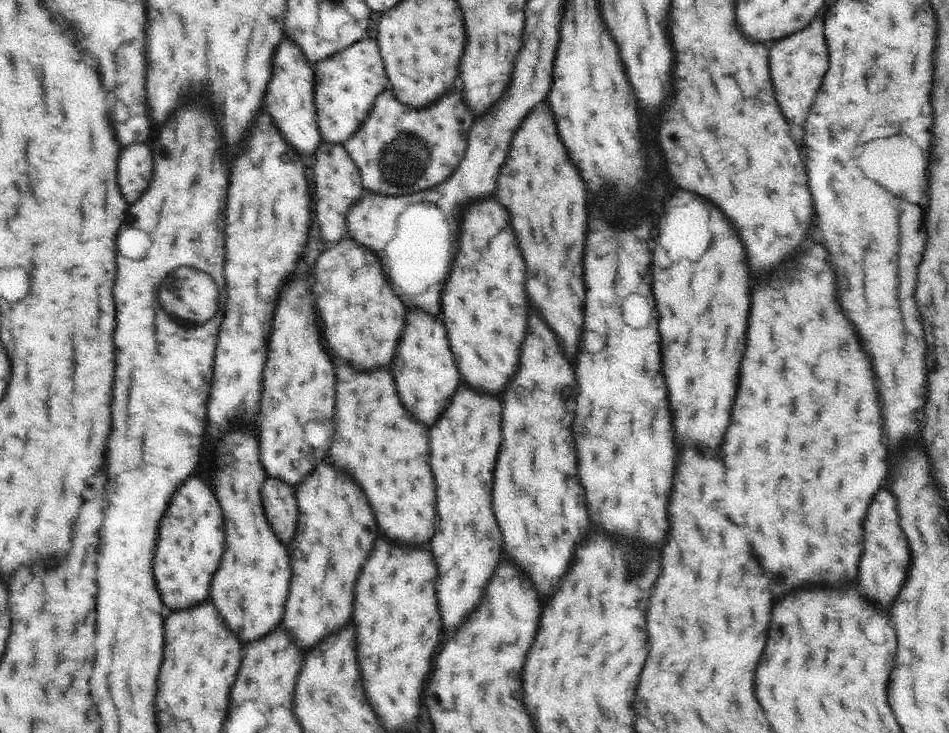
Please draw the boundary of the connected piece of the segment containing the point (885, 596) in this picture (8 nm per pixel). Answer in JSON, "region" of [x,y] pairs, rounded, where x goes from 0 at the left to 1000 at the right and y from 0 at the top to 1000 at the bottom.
{"region":[[[927,666],[925,674],[921,677],[919,688],[915,690],[913,709],[910,709],[910,756],[906,764],[906,783],[904,783],[908,810],[915,819],[936,829],[942,821],[942,816],[946,813],[946,808],[957,786],[959,761],[961,761],[959,745],[948,720],[944,682],[938,668]]]}

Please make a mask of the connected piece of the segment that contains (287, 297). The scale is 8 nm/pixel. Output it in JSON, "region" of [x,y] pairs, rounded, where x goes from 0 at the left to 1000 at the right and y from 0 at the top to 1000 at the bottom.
{"region":[[[314,377],[306,382],[301,393],[295,398],[295,409],[291,417],[291,431],[287,439],[287,458],[282,469],[282,491],[278,502],[278,532],[274,546],[274,565],[272,565],[272,584],[274,589],[274,628],[287,652],[297,652],[308,663],[316,660],[322,647],[331,641],[331,633],[344,625],[346,611],[352,598],[352,497],[346,480],[339,472],[339,458],[335,450],[333,423],[331,423],[331,404],[329,387],[322,377]]]}

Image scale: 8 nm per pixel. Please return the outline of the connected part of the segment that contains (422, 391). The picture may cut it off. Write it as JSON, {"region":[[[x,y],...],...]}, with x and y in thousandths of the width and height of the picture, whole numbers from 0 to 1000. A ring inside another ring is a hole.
{"region":[[[432,420],[428,426],[428,445],[411,505],[417,516],[419,540],[424,543],[428,559],[434,562],[443,576],[455,581],[470,559],[485,521],[485,505],[481,502],[468,439],[462,431],[443,426],[443,420]]]}

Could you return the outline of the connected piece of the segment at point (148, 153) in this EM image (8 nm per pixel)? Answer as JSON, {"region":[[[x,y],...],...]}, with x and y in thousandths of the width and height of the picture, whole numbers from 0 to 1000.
{"region":[[[137,196],[124,218],[124,251],[135,278],[145,276],[162,237],[160,205],[154,196]]]}

